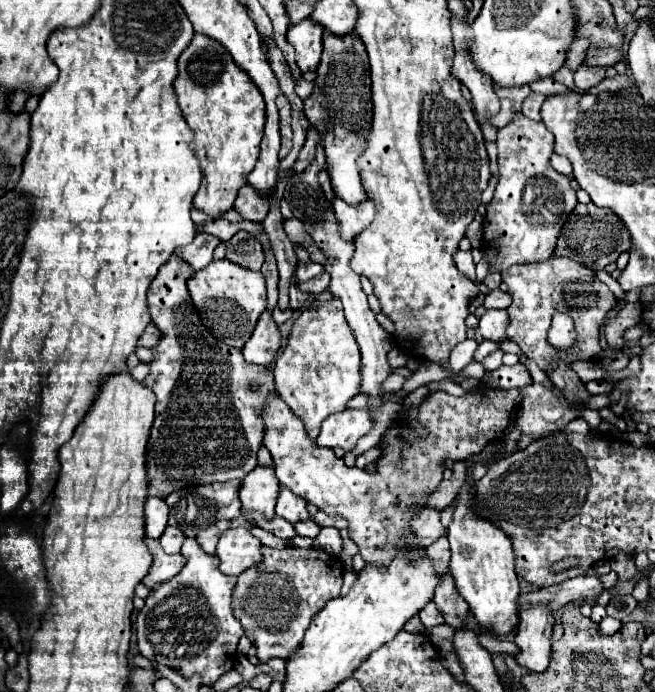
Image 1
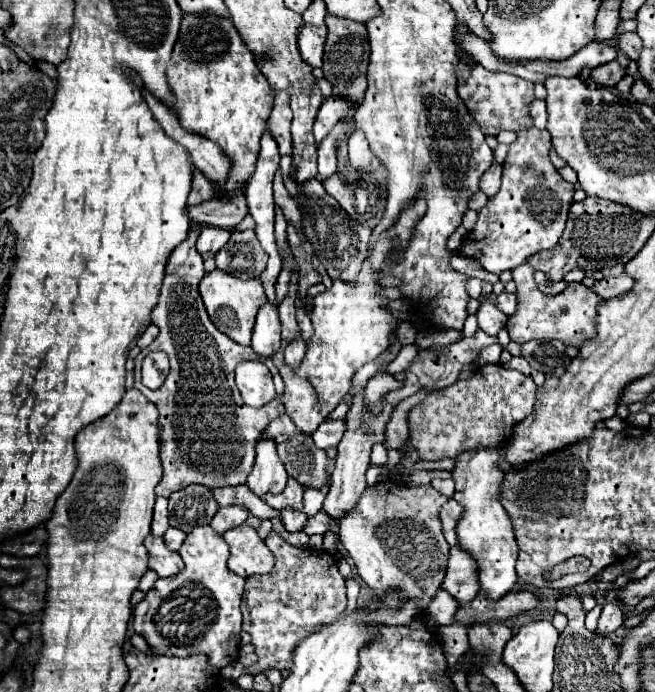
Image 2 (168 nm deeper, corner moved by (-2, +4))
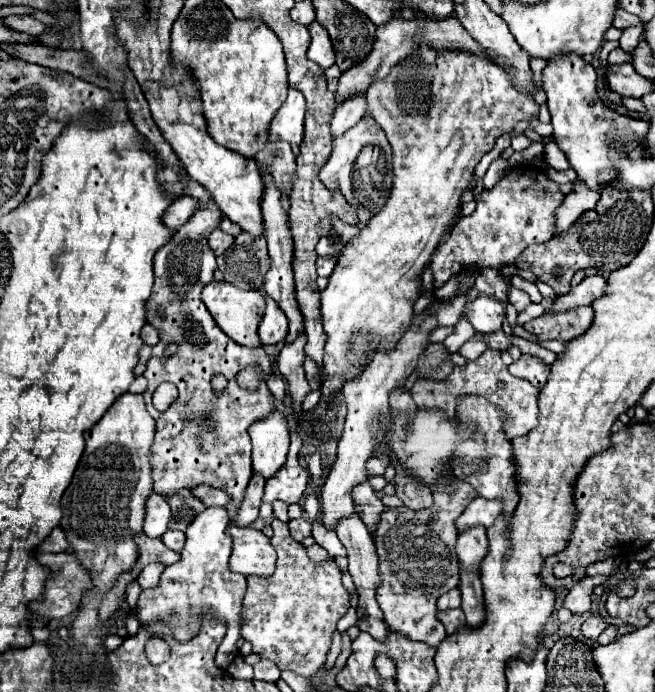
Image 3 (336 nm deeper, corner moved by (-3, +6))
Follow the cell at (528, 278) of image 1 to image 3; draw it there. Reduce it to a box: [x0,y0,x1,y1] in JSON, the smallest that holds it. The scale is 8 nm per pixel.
[524,306,594,340]

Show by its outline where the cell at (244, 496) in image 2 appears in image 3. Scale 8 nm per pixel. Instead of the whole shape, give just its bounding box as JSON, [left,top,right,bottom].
[192,484,228,506]

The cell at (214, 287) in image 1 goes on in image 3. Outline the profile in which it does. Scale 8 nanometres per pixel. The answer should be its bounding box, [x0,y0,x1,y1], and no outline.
[202,282,264,348]

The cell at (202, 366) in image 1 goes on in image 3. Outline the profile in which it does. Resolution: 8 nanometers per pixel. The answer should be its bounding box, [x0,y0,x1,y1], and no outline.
[144,156,274,520]

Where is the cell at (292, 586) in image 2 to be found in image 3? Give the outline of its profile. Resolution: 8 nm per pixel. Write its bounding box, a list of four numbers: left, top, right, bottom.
[242,520,348,676]

